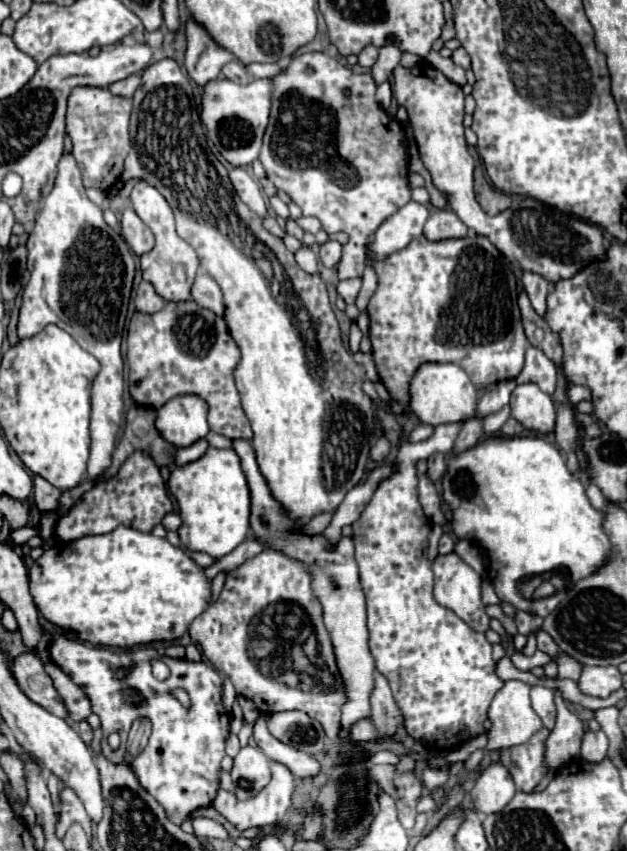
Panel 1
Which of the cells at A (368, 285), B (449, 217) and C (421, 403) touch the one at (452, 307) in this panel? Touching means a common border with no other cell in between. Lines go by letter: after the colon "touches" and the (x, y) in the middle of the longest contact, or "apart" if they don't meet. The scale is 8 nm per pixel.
A: touches (377, 284)
B: touches (443, 238)
C: touches (441, 362)

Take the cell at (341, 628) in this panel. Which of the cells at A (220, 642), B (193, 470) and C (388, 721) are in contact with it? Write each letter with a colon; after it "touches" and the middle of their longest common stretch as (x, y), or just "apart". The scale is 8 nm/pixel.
A: touches (329, 634)
B: touches (247, 486)
C: touches (371, 691)

